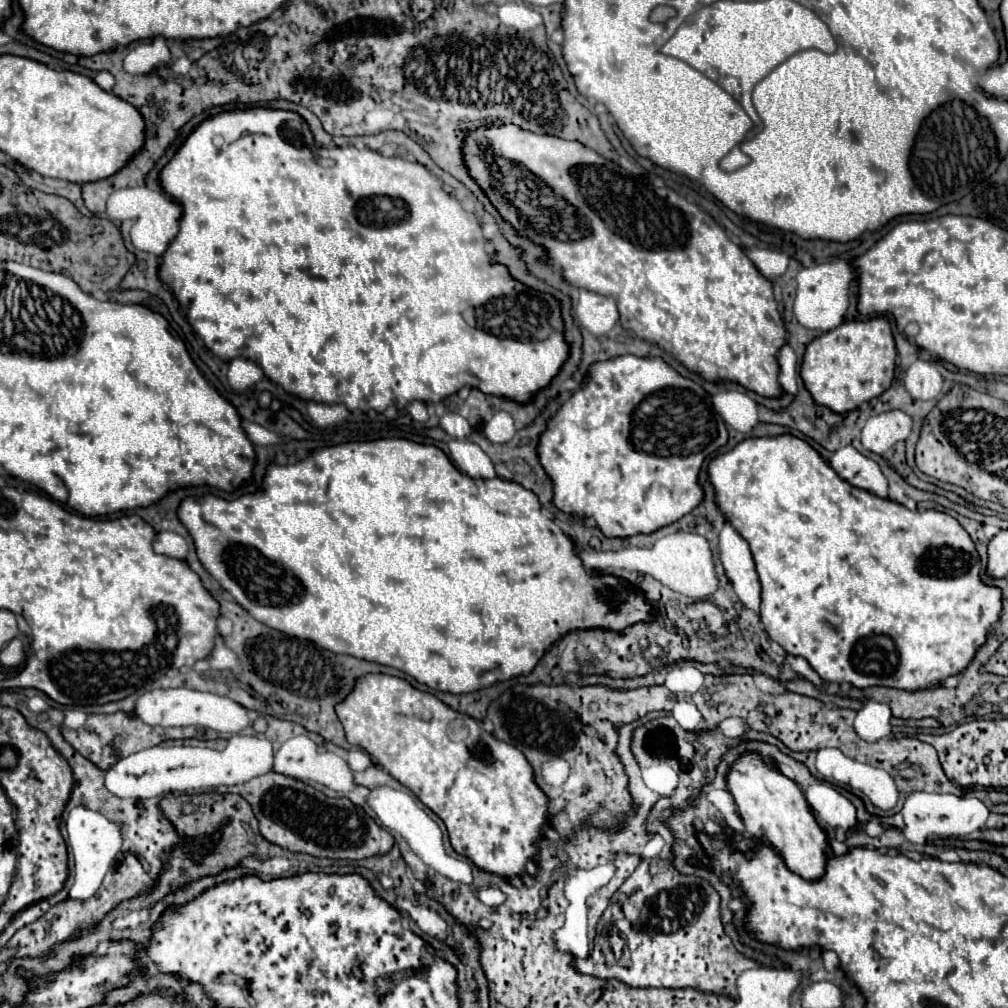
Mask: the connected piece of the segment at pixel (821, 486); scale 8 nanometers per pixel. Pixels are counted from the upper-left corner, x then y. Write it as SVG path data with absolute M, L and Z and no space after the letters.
M782 435L782 437L766 437L756 439L748 437L738 443L732 451L718 455L708 465L708 475L716 491L716 501L726 519L738 529L738 533L748 541L750 551L754 555L756 571L762 583L762 607L760 617L766 627L766 633L772 641L780 643L786 653L804 657L812 669L820 675L822 681L834 683L850 683L852 687L894 687L894 689L932 689L932 685L942 685L946 677L960 673L960 669L968 667L968 661L976 657L976 649L988 641L988 635L996 621L1002 615L1002 589L996 585L986 585L980 577L982 561L980 555L964 531L964 527L950 515L940 513L936 509L926 511L910 511L900 503L890 499L880 499L864 489L856 489L850 483L842 481L836 471L812 449L806 441Z

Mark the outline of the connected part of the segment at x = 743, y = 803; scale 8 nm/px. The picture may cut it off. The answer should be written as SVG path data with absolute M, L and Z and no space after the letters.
M748 753L730 769L728 791L736 799L738 813L750 835L764 841L764 845L772 845L772 849L784 857L784 863L792 873L804 877L806 881L818 881L824 877L830 853L828 837L816 823L802 789L794 781L784 777L778 769L768 767L756 753Z

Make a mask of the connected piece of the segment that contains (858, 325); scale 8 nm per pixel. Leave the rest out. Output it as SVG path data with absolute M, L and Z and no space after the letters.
M874 317L868 321L844 321L840 327L808 343L800 375L818 405L846 413L884 393L894 379L894 369L896 347L890 321L886 317Z

